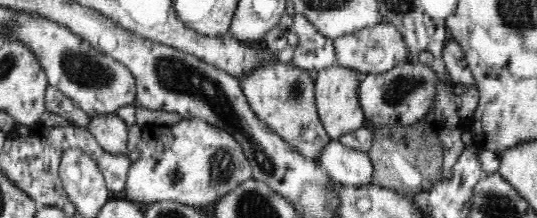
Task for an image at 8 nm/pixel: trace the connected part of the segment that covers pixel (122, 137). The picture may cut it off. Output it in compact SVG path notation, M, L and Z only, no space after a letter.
M116 113L93 116L85 127L110 155L123 156L128 153L129 126Z

